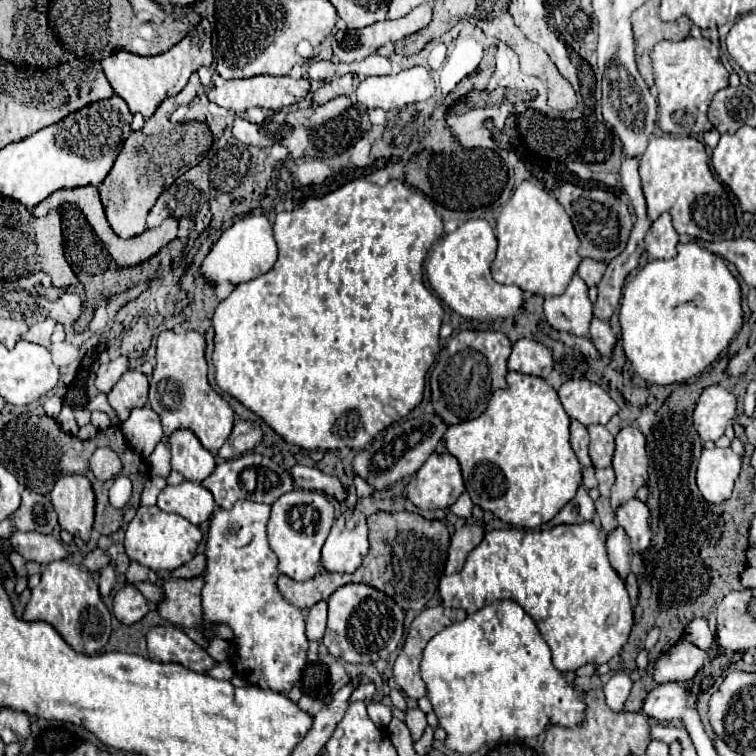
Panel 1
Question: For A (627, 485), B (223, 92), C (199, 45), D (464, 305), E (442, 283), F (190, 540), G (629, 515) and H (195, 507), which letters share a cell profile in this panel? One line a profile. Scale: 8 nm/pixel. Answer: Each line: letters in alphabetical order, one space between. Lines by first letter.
A
B
C
D E
F
G
H

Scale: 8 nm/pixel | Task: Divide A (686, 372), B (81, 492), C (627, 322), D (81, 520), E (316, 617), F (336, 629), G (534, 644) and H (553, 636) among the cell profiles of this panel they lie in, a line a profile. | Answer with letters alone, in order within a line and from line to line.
A C
B D
E
F
G
H

